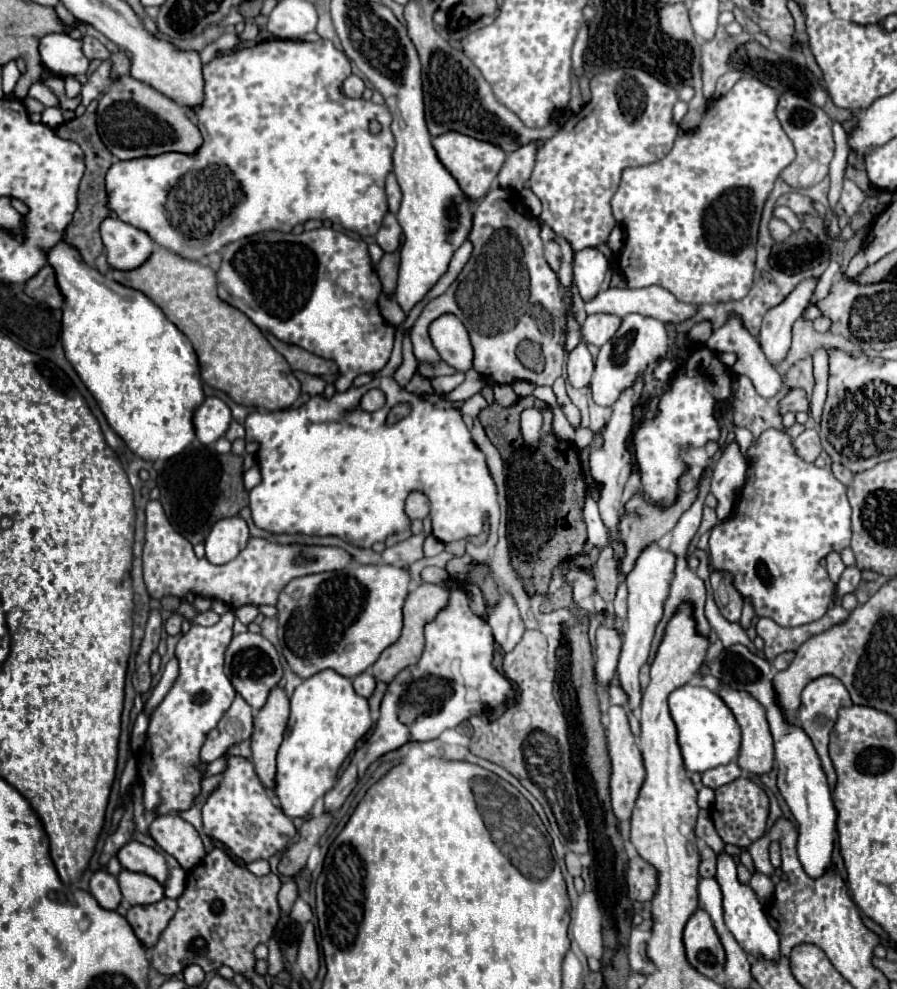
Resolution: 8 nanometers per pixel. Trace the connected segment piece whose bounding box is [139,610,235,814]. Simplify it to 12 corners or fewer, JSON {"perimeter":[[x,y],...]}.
{"perimeter":[[229,610],[177,644],[139,758],[145,812],[201,794],[207,732],[235,698]]}

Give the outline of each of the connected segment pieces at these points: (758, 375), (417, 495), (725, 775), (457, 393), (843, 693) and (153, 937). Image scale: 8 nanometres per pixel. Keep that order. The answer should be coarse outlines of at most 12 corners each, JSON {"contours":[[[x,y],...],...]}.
{"contours":[[[737,318],[705,342],[733,352],[735,376],[747,376],[759,396],[771,398],[783,378],[761,354],[757,338]],[[419,490],[405,500],[411,520],[423,520],[429,514],[429,500]],[[737,762],[701,774],[703,786],[719,788],[741,776]],[[475,370],[465,374],[457,386],[447,400],[463,402],[481,392],[487,380]],[[835,676],[811,680],[799,726],[811,738],[827,784],[837,776],[827,752],[837,710],[851,704]],[[177,900],[133,906],[125,918],[145,948],[157,944]]]}

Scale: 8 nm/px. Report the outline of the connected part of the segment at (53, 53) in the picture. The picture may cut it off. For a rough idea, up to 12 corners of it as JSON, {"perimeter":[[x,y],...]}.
{"perimeter":[[47,34],[39,52],[51,72],[87,82],[81,40]]}

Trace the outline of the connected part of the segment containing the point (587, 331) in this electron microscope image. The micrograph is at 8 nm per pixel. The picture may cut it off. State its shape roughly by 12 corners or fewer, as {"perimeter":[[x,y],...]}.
{"perimeter":[[591,314],[581,326],[587,344],[603,346],[619,330],[621,318]]}

